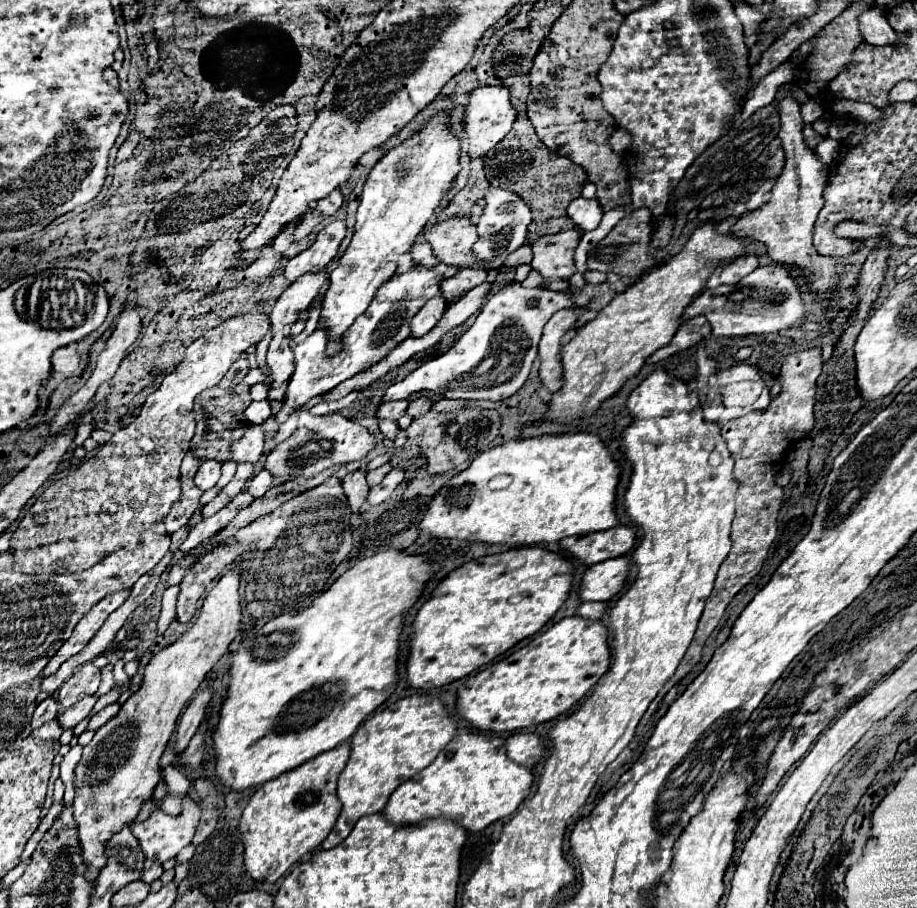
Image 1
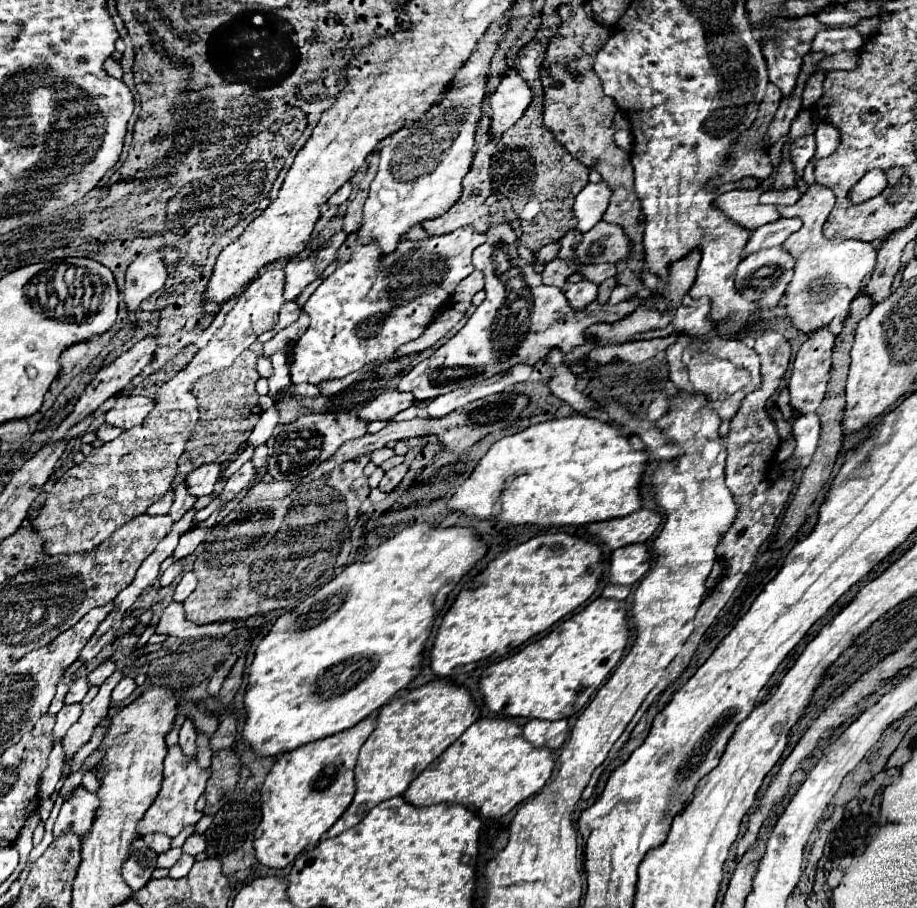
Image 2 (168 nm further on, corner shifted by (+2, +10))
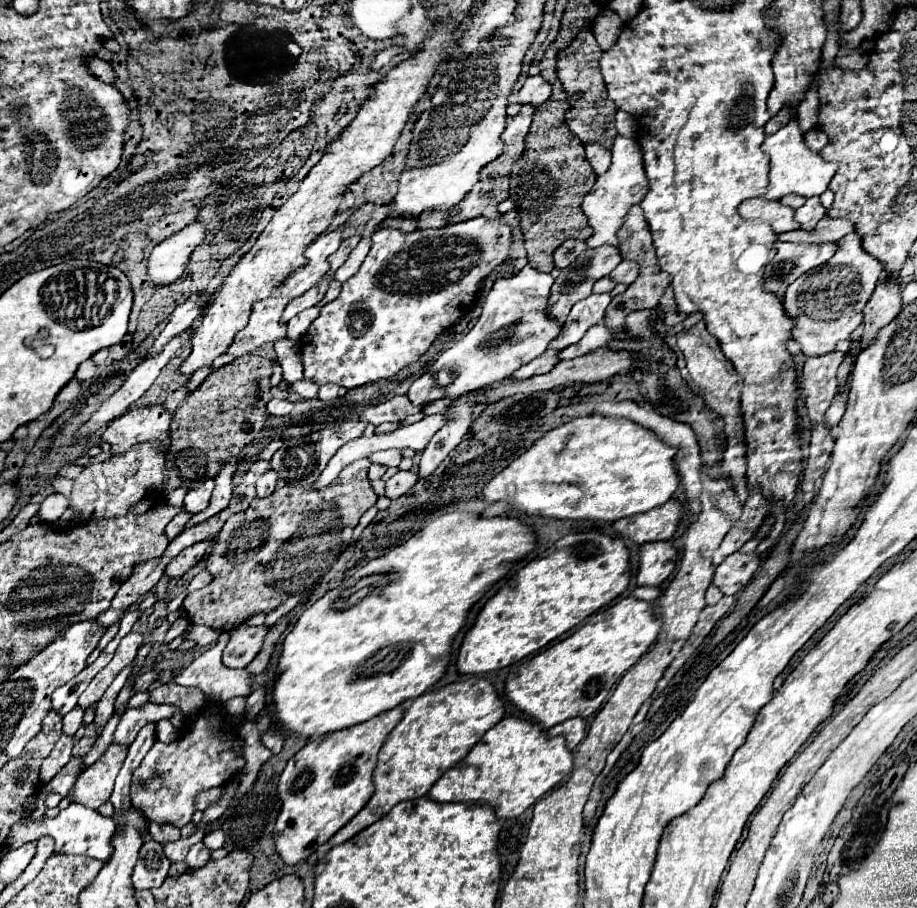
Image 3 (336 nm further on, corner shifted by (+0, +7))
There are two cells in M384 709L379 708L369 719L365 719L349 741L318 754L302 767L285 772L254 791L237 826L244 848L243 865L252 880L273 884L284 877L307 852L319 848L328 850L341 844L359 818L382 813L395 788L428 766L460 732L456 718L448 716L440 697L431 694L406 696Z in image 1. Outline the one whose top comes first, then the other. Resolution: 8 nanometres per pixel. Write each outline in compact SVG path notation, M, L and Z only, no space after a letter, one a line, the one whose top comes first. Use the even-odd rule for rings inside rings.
M413 694L375 711L349 739L350 754L337 780L336 796L341 811L320 849L333 848L347 836L359 818L382 813L388 797L404 780L423 770L460 730L455 717L448 716L440 697Z
M349 741L336 748L322 752L314 759L302 764L294 771L285 772L278 779L262 784L254 791L238 822L238 832L243 844L243 865L247 875L256 882L273 884L288 873L288 870L300 861L309 851L319 849L323 839L327 838L339 817L341 806L336 796L337 780L350 754Z

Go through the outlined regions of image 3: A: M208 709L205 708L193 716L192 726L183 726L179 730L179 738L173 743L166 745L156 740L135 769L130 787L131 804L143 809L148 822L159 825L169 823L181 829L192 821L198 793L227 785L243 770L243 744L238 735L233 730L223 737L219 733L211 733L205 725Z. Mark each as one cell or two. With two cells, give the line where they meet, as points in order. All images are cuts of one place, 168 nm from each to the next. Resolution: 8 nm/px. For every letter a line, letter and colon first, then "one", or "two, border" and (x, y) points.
A: one

